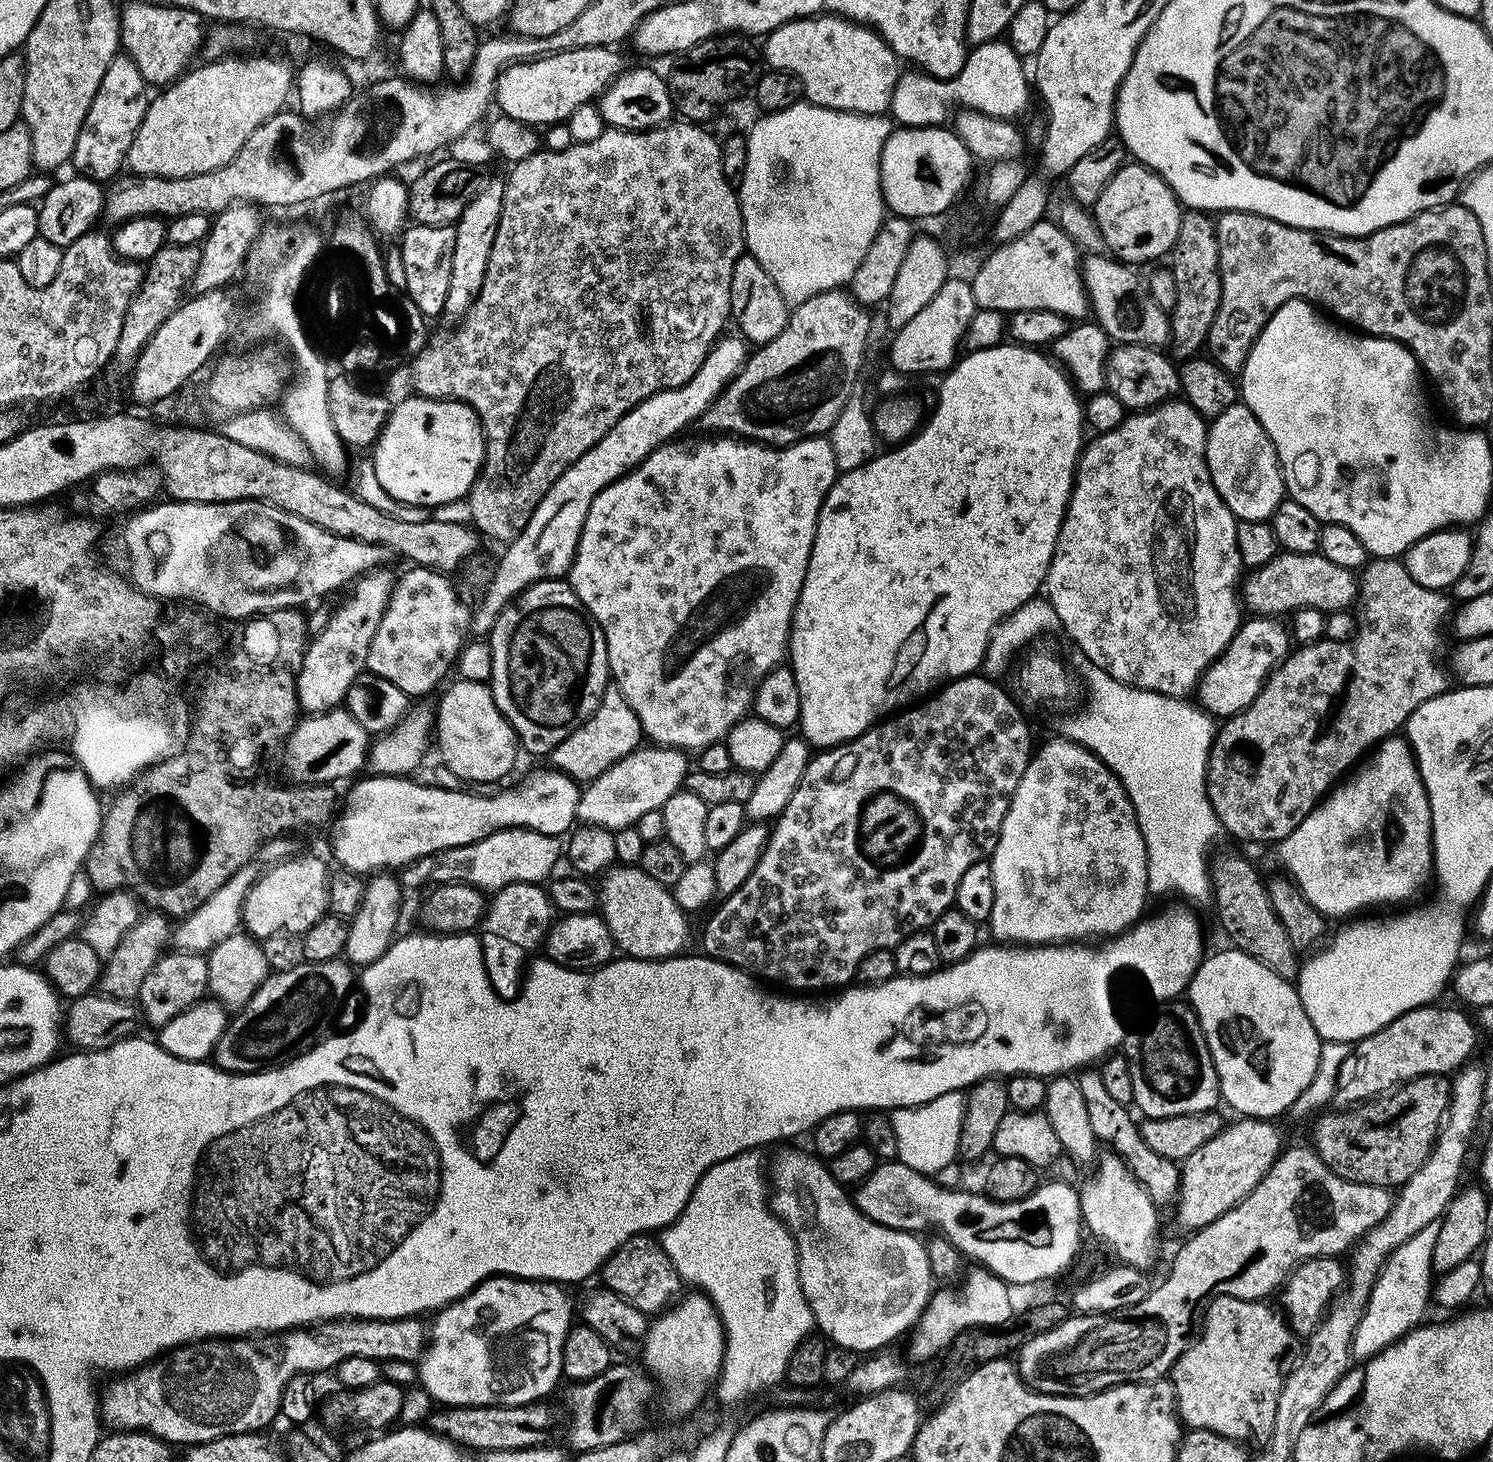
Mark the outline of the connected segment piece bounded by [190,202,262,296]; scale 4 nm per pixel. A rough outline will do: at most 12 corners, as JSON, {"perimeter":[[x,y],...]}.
{"perimeter":[[251,202],[217,212],[199,245],[195,295],[244,271],[262,227]]}

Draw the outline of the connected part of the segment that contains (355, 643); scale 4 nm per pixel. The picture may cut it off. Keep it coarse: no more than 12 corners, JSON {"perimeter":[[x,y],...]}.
{"perimeter":[[394,576],[356,577],[307,641],[301,713],[347,701],[365,671]]}

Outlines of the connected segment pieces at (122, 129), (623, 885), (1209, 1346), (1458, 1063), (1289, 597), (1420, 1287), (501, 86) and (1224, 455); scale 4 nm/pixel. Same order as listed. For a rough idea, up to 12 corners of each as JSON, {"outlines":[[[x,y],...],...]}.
{"outlines":[[[117,54],[98,85],[71,167],[119,177],[150,86]],[[639,866],[598,880],[598,912],[633,960],[688,944],[689,917]],[[1215,1296],[1170,1373],[1189,1429],[1268,1440],[1283,1311]],[[1415,1008],[1355,1041],[1347,1110],[1476,1052],[1467,1011]],[[1281,551],[1242,580],[1243,607],[1276,618],[1351,609],[1357,573]],[[1440,1220],[1384,1264],[1352,1339],[1376,1356],[1425,1319]],[[615,47],[510,64],[493,101],[529,126],[563,125],[626,67]],[[1242,402],[1208,424],[1206,462],[1237,521],[1268,520],[1284,474]]]}

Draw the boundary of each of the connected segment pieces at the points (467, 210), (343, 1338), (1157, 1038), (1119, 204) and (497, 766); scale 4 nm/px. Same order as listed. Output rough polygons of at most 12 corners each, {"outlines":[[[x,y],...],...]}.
{"outlines":[[[504,180],[454,223],[443,311],[463,316],[481,290],[498,234]],[[423,1319],[213,1338],[100,1396],[169,1446],[260,1432],[286,1382],[346,1358],[416,1362]],[[1153,1008],[1122,1045],[1153,1120],[1213,1111],[1220,1079],[1198,1014]],[[1126,162],[1090,211],[1115,259],[1167,257],[1182,205]],[[461,679],[434,708],[439,759],[492,784],[516,732],[488,684]]]}

